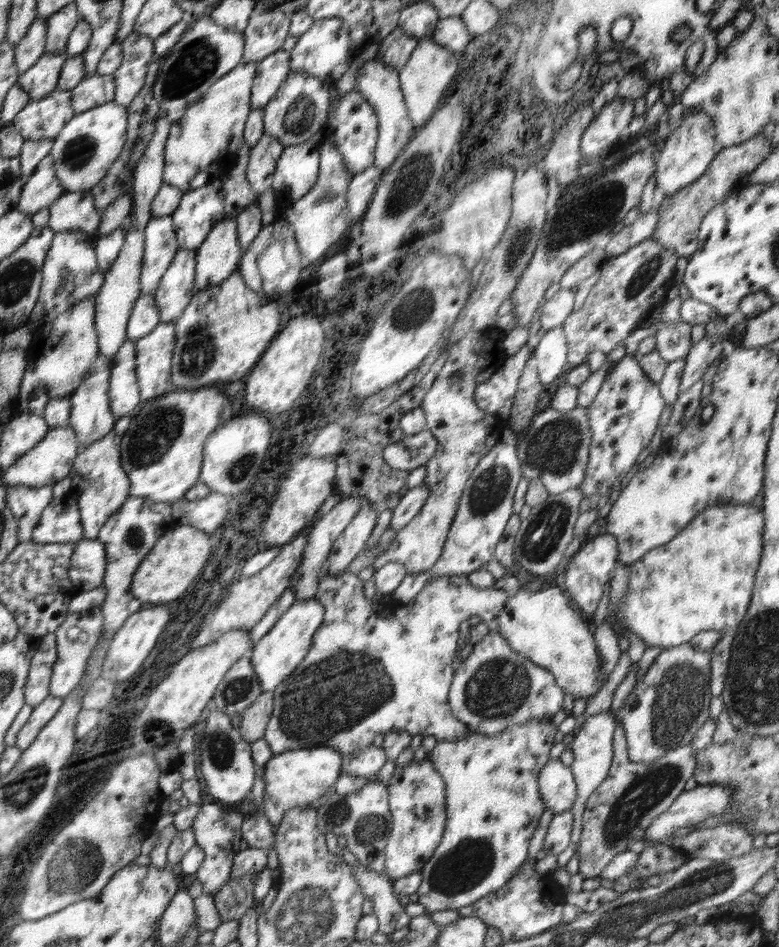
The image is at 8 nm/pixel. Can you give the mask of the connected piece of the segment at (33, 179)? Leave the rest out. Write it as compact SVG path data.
M50 155L45 156L32 176L22 184L17 209L36 214L44 208L49 208L65 191L56 176L53 158Z

